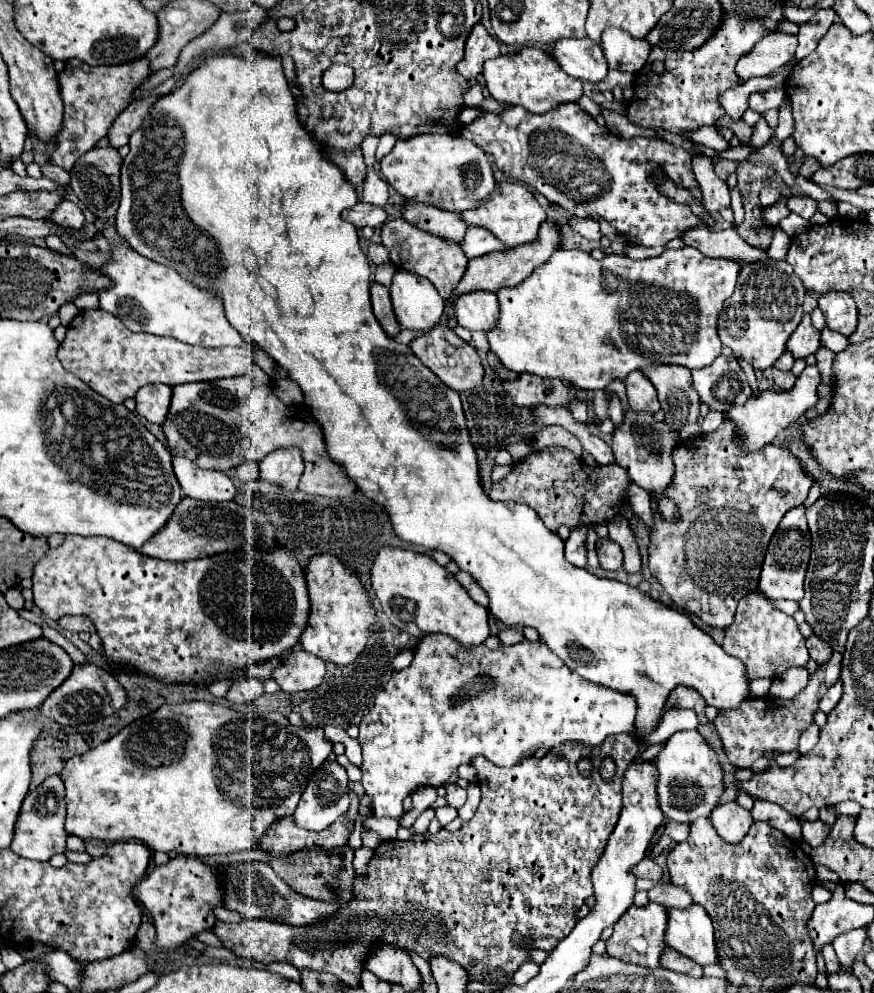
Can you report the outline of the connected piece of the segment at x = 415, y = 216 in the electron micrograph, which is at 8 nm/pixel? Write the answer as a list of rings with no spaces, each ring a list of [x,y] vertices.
[[[413,199],[405,201],[401,215],[411,225],[431,231],[443,239],[451,239],[455,243],[461,243],[461,239],[467,231],[467,223],[457,213],[449,213],[439,207],[431,207],[429,203],[415,203]]]

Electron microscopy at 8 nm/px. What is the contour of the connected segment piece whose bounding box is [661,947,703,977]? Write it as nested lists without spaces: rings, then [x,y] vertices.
[[[669,947],[661,955],[661,967],[675,971],[675,973],[685,973],[691,977],[703,977],[703,967],[699,967],[695,961],[687,959],[685,955],[677,955],[677,951]]]

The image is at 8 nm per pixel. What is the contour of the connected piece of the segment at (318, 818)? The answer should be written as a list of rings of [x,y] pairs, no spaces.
[[[329,761],[323,763],[323,767],[319,767],[319,771],[315,771],[315,775],[311,777],[307,789],[301,795],[301,801],[293,813],[295,823],[303,829],[311,829],[311,831],[323,831],[327,829],[339,815],[347,813],[349,809],[349,791],[347,791],[347,771],[343,765],[339,765],[337,761]]]

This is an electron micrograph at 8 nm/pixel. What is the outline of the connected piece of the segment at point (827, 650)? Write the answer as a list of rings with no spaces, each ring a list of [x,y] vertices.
[[[817,635],[807,637],[805,643],[807,643],[807,649],[809,649],[809,655],[811,655],[819,665],[823,665],[823,663],[827,663],[827,661],[831,659],[831,647],[829,647],[825,641],[821,641]]]

